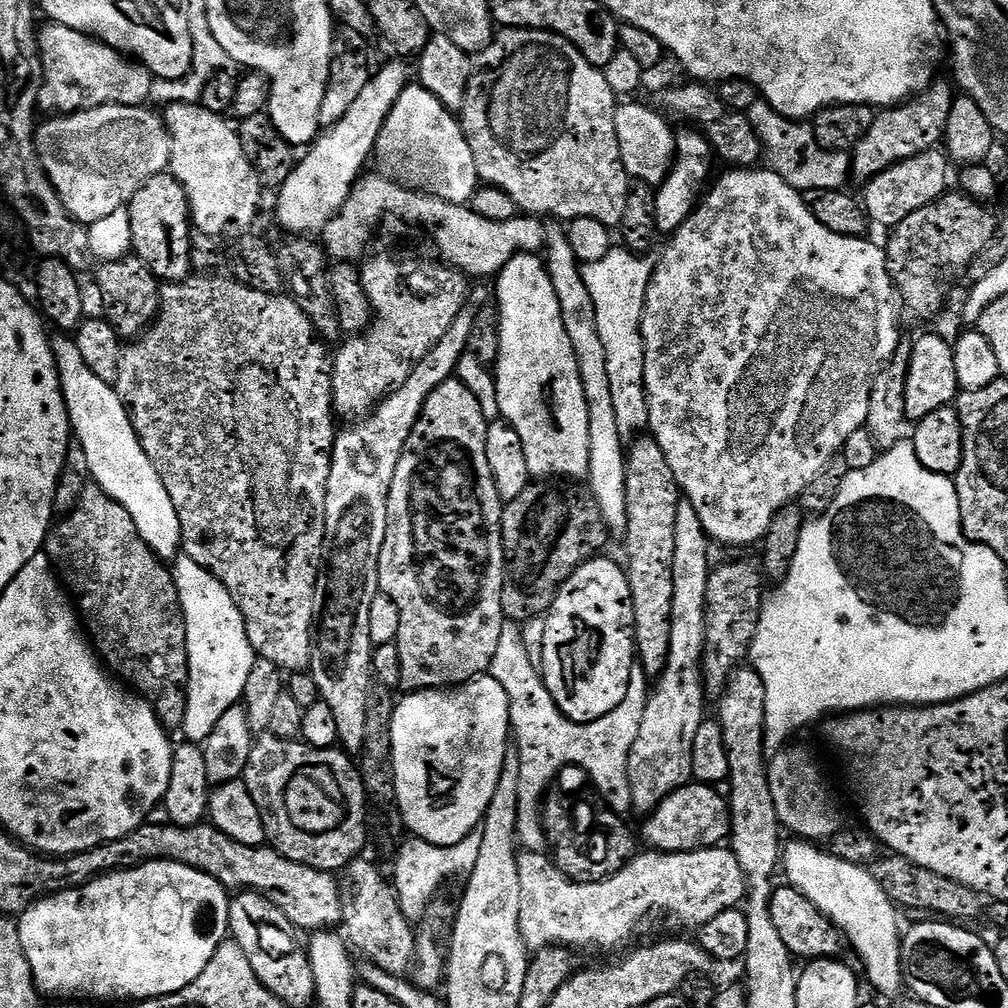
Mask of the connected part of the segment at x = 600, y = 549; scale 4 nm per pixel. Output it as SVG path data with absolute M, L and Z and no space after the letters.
M528 483L518 498L504 504L502 514L502 610L507 619L517 622L543 617L570 574L603 553L610 539L608 524L591 495L572 496L568 488L548 488L544 492L540 484Z

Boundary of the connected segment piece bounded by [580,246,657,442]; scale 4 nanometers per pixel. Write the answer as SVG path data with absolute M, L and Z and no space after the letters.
M614 246L606 258L590 262L580 269L594 298L594 310L598 314L598 335L606 350L606 371L610 377L610 395L614 402L614 418L618 421L618 434L625 442L641 435L648 428L648 395L644 385L646 354L642 338L642 318L646 306L646 290L656 269L657 257L628 251Z

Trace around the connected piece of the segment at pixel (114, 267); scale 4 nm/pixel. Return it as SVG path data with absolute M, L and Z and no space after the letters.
M135 254L123 256L120 260L106 260L96 272L96 288L104 303L103 319L120 335L121 341L132 342L137 339L156 319L160 310L161 281Z

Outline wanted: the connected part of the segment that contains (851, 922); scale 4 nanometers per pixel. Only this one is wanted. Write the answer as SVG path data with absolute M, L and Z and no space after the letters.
M792 838L782 848L782 872L788 875L787 883L799 890L810 902L814 902L816 909L821 912L827 920L832 921L840 931L845 941L852 943L852 948L864 959L864 972L868 980L884 996L896 996L900 991L905 991L906 981L904 979L904 963L900 961L900 941L902 939L902 927L896 921L897 905L882 890L882 886L867 867L851 864L842 858L833 856L831 851L822 849L815 843Z

